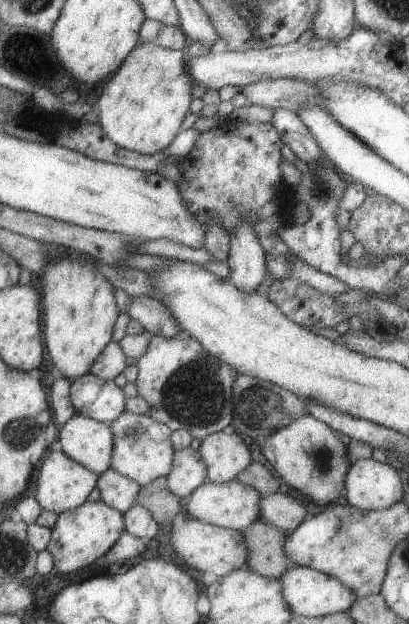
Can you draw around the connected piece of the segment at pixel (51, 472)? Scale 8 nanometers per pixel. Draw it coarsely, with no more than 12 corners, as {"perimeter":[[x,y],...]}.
{"perimeter":[[55,447],[40,467],[35,499],[60,515],[97,487],[99,474]]}

